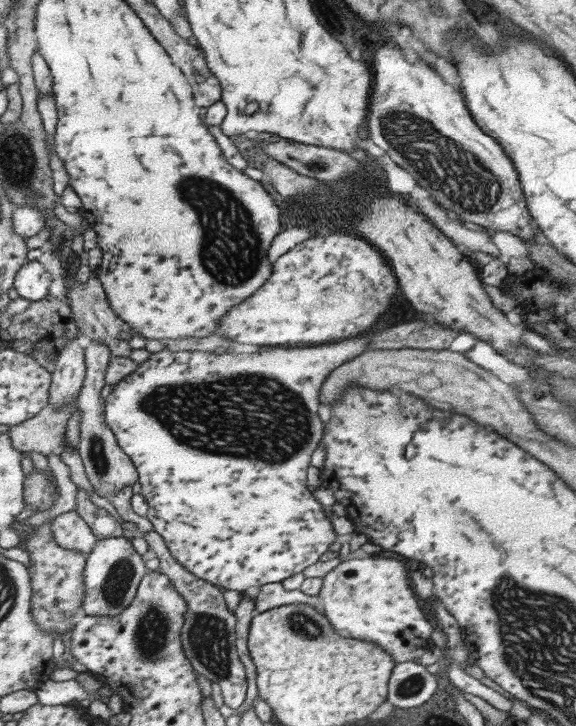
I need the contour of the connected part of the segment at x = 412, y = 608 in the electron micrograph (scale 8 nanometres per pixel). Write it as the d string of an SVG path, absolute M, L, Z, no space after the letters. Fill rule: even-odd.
M380 554L341 561L331 571L325 573L317 597L320 599L321 612L336 632L377 645L391 655L395 664L415 662L415 659L423 655L423 651L433 646L429 640L431 624L419 610L418 597L412 589L412 584L407 582L403 565L393 555Z

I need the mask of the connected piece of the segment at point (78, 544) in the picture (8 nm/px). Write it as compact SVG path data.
M70 510L54 517L51 521L51 536L55 544L63 550L73 550L88 555L96 538L81 516Z

